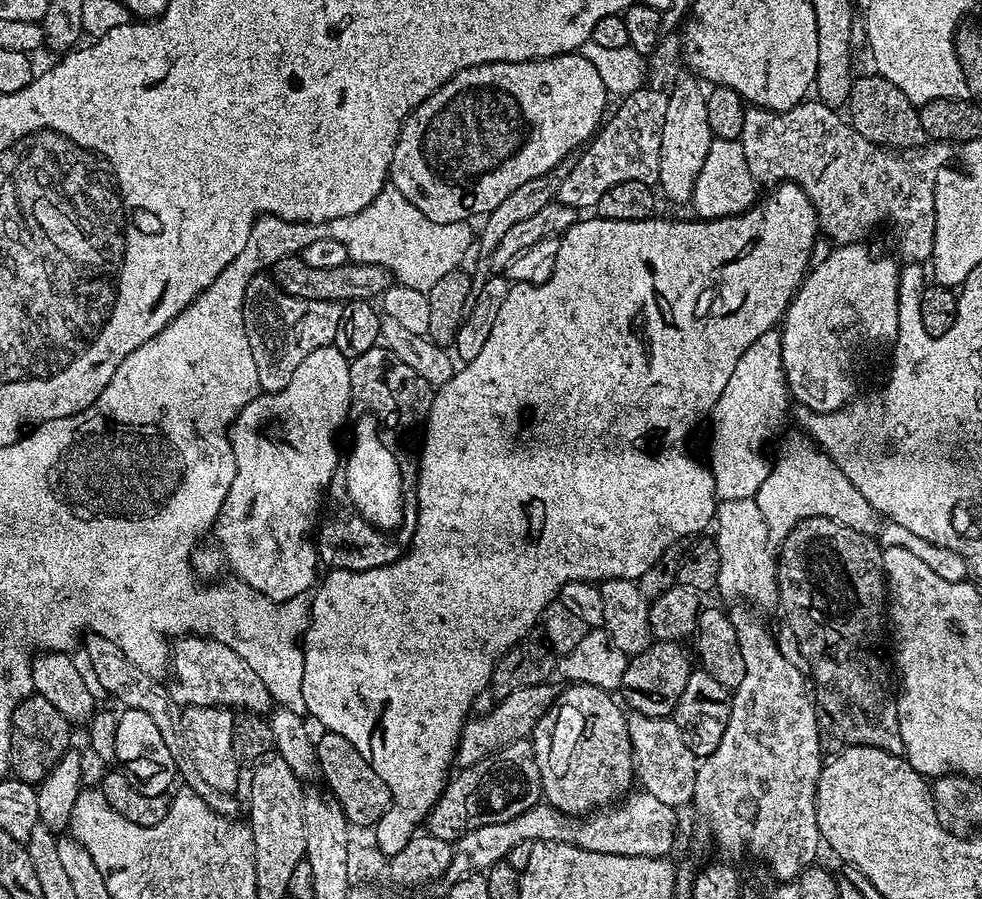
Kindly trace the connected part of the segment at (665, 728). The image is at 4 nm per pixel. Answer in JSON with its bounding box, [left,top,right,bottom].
[628,712,698,810]

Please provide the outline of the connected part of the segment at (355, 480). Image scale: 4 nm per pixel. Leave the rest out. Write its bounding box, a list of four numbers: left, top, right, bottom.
[343,414,404,530]

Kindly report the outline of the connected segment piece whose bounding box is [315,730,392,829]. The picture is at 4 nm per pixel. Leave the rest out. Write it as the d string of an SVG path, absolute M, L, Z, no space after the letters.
M327 730L319 734L321 736L315 741L316 764L319 774L321 772L328 783L327 791L340 803L340 809L349 825L356 827L357 824L360 828L371 829L380 821L384 811L392 805L392 795L386 782L378 778L370 762L362 758L362 754L358 754L358 750L354 750L354 746L350 746L350 742L342 738L342 734L334 734Z

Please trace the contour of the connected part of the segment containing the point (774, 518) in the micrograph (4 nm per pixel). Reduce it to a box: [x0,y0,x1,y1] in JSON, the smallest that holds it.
[755,435,882,542]

